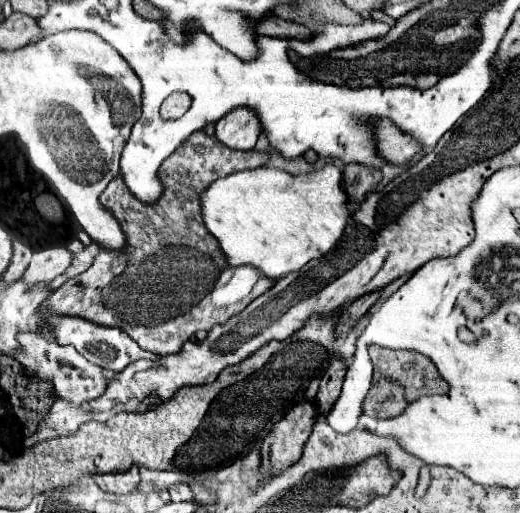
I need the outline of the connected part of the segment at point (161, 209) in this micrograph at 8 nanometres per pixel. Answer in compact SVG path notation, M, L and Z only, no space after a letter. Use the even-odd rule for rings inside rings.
M193 132L159 168L159 180L165 188L165 192L159 196L153 204L141 204L125 186L123 178L117 176L111 180L111 184L105 188L105 192L99 196L101 206L105 206L119 222L125 238L127 248L121 252L113 252L109 248L101 248L95 256L95 262L89 270L83 274L67 280L61 288L57 288L51 294L51 300L47 300L47 308L51 312L59 314L71 314L81 316L89 322L103 324L103 326L115 326L127 332L141 348L147 352L153 352L157 356L175 354L181 350L183 342L187 342L197 330L211 330L217 324L225 324L231 316L243 312L255 298L265 294L277 280L271 280L267 276L259 276L257 284L253 286L251 294L243 300L227 306L217 306L211 298L211 292L215 288L217 278L227 268L227 260L223 256L223 250L219 248L219 242L215 236L203 226L201 218L201 194L205 188L209 188L217 178L229 176L239 170L247 168L259 168L269 160L267 154L261 154L257 150L233 150L221 144L215 136L209 136L205 132Z

